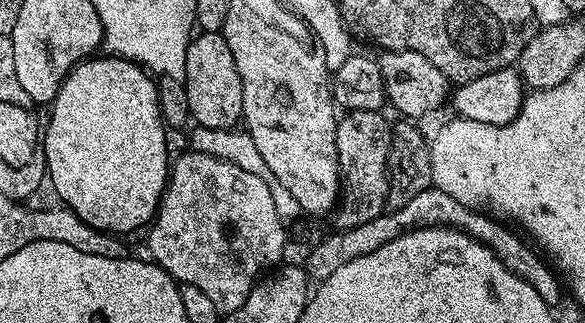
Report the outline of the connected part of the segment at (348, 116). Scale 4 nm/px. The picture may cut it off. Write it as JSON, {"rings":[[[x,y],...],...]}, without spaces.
{"rings":[[[346,111],[336,129],[336,157],[340,176],[340,202],[333,212],[334,227],[352,229],[380,217],[387,210],[388,177],[386,162],[390,148],[391,124],[382,111]]]}

